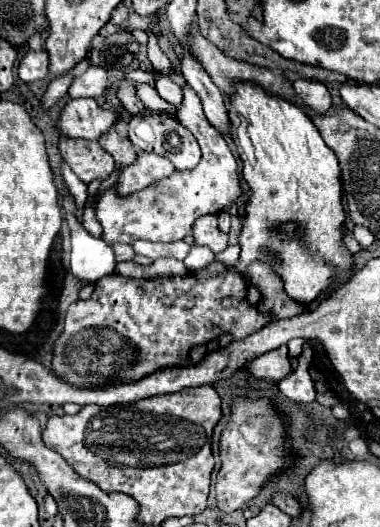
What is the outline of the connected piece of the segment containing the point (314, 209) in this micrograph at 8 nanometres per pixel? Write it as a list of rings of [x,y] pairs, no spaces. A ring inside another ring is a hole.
[[[238,80],[234,86],[236,86],[236,92],[230,98],[230,110],[228,110],[233,125],[231,136],[237,136],[236,130],[239,125],[245,129],[254,150],[255,162],[249,161],[250,164],[244,164],[244,170],[242,170],[242,176],[248,182],[252,194],[246,200],[244,224],[242,224],[242,232],[238,238],[238,244],[241,246],[238,260],[240,264],[234,265],[233,269],[246,278],[248,286],[252,286],[248,266],[254,260],[270,266],[274,262],[274,258],[278,258],[280,264],[276,264],[272,268],[272,272],[280,276],[280,280],[284,284],[284,292],[294,302],[308,306],[324,292],[332,292],[336,288],[334,278],[338,274],[354,270],[354,254],[342,242],[346,214],[344,214],[344,206],[342,206],[342,184],[340,184],[338,160],[336,160],[334,152],[322,140],[322,136],[316,130],[316,126],[312,124],[312,120],[308,120],[308,116],[298,106],[294,106],[288,100],[270,96],[266,90],[262,90],[254,82]],[[286,222],[298,224],[292,238],[278,234],[280,226]]]

